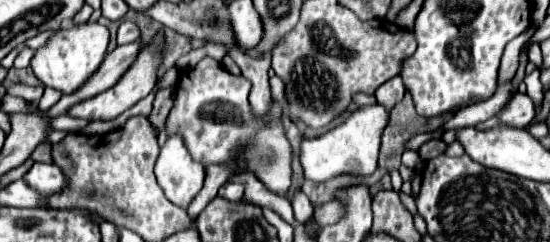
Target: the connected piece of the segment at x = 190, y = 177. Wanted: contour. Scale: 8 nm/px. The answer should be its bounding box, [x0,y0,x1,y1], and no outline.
[156,137,204,209]

